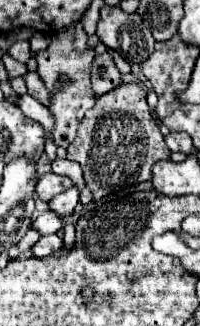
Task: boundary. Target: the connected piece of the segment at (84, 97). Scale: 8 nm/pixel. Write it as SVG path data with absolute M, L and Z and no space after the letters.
M75 22L75 24L67 26L65 30L57 32L57 36L53 36L53 40L45 48L45 52L35 54L37 72L49 92L49 112L55 118L55 126L51 132L55 146L69 146L73 142L79 120L95 104L95 94L93 94L91 82L89 82L91 58L95 58L95 50L87 46L87 34L85 34L81 22Z

